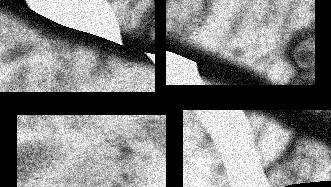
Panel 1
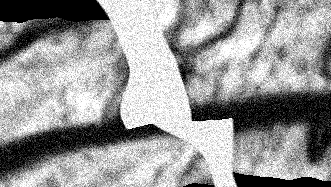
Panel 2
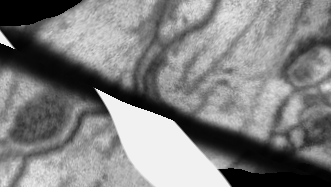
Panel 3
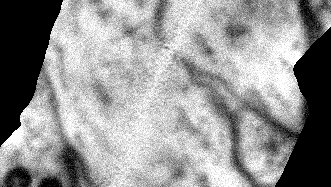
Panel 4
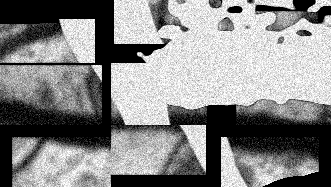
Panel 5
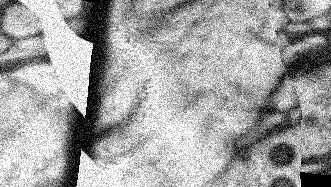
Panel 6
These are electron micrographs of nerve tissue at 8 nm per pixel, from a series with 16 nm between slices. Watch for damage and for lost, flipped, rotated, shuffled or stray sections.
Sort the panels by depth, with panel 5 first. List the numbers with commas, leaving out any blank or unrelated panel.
5, 6, 4, 2, 1, 3

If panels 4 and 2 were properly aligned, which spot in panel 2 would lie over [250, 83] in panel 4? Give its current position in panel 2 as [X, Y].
[112, 68]

